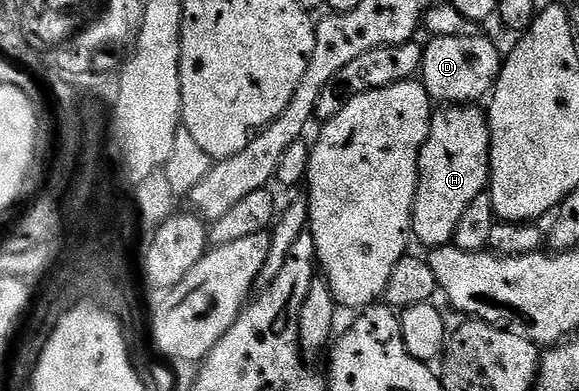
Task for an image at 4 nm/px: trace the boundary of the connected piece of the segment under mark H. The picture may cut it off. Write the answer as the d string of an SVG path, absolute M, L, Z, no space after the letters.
M447 104L432 113L429 136L419 157L419 187L411 217L414 241L419 241L426 248L452 245L465 208L469 208L469 204L473 204L473 200L477 200L477 196L488 189L491 176L491 129L487 126L486 113L479 108L475 104Z

